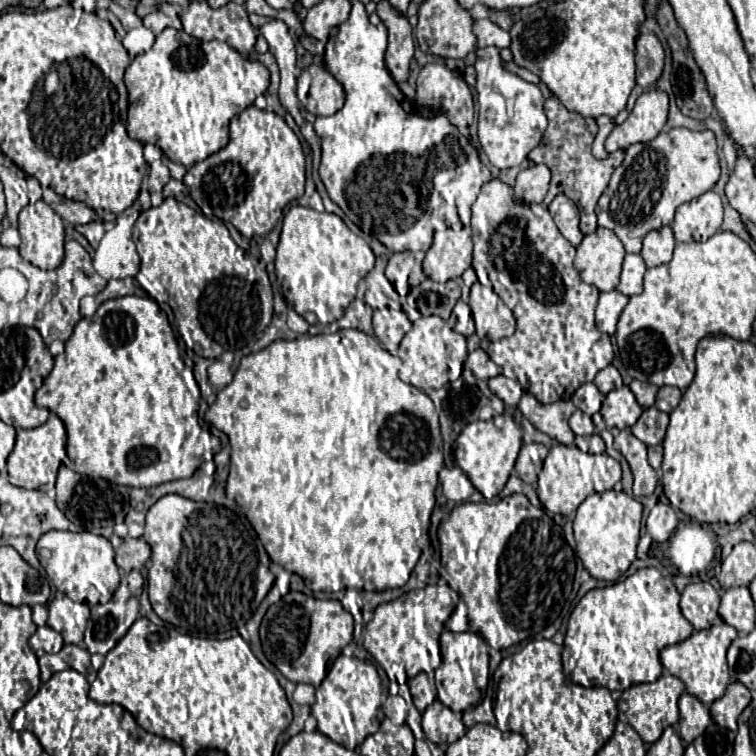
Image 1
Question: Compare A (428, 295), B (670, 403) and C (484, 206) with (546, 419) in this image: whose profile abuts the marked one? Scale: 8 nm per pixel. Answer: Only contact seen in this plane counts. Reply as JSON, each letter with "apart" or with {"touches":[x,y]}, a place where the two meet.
{"A":"apart","B":"apart","C":{"touches":[544,402]}}

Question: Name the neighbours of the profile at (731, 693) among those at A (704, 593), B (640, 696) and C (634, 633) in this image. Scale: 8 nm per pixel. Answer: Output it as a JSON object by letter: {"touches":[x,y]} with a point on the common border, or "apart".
{"A":"apart","B":"apart","C":"apart"}

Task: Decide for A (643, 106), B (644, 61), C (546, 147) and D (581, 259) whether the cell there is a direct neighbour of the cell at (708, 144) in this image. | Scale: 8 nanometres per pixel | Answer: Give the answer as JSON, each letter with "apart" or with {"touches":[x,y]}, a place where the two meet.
{"A":{"touches":[645,142]},"B":"apart","C":{"touches":[605,188]},"D":{"touches":[616,235]}}

